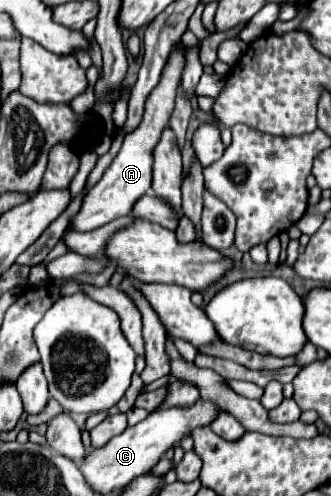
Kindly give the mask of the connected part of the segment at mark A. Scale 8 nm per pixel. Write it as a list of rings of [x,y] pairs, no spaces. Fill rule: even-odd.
[[[178,42],[172,48],[172,52],[168,56],[168,62],[166,62],[166,66],[162,70],[162,76],[160,76],[158,86],[146,98],[144,116],[142,116],[140,126],[124,138],[124,144],[122,144],[120,152],[116,154],[116,158],[112,160],[110,168],[104,172],[104,176],[100,178],[100,182],[88,192],[88,196],[82,202],[82,208],[80,208],[78,216],[70,220],[76,232],[88,232],[88,230],[94,230],[98,226],[108,224],[114,218],[120,218],[120,216],[130,214],[134,202],[142,194],[146,194],[148,188],[152,186],[154,144],[162,136],[162,130],[166,126],[170,126],[170,116],[172,116],[172,110],[174,110],[174,102],[176,102],[180,78],[182,78],[184,68],[186,68],[186,48],[188,46],[184,46],[182,42]]]

